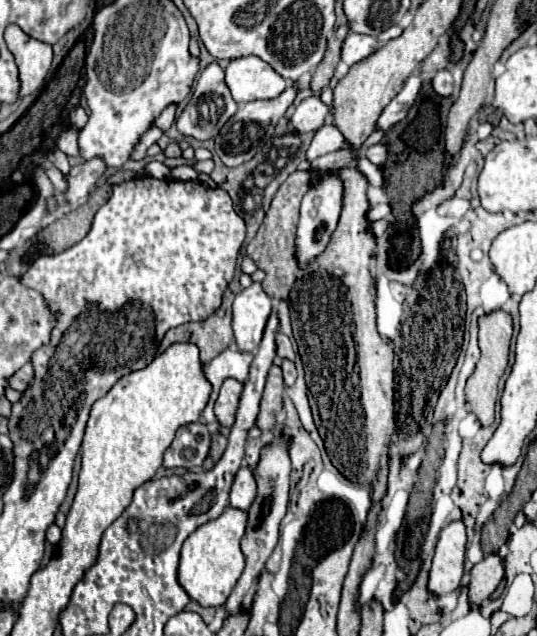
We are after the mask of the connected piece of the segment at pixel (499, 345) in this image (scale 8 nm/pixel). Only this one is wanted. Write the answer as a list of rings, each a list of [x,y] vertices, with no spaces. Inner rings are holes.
[[[493,311],[489,315],[479,317],[479,349],[481,359],[473,371],[473,375],[467,379],[465,385],[465,397],[471,405],[471,411],[477,415],[479,423],[489,427],[495,419],[495,401],[497,401],[497,383],[507,367],[507,355],[509,355],[509,341],[511,341],[511,315],[505,311]]]

